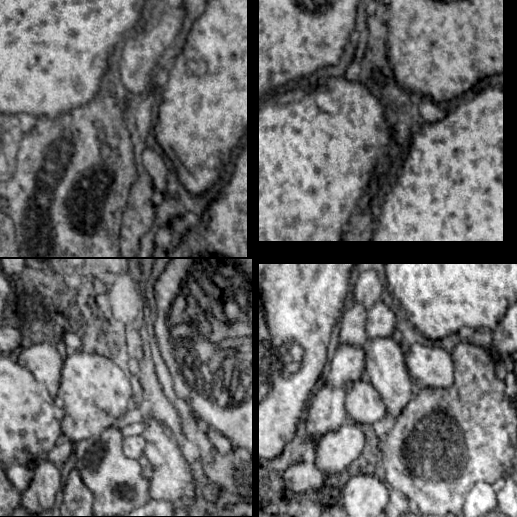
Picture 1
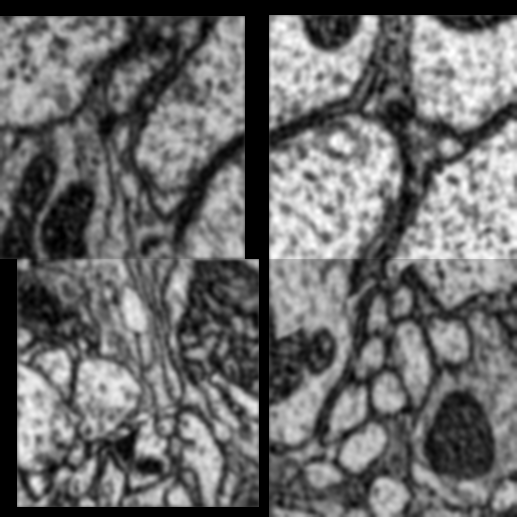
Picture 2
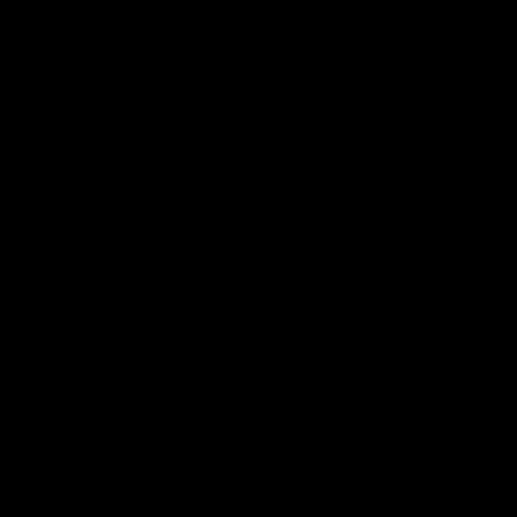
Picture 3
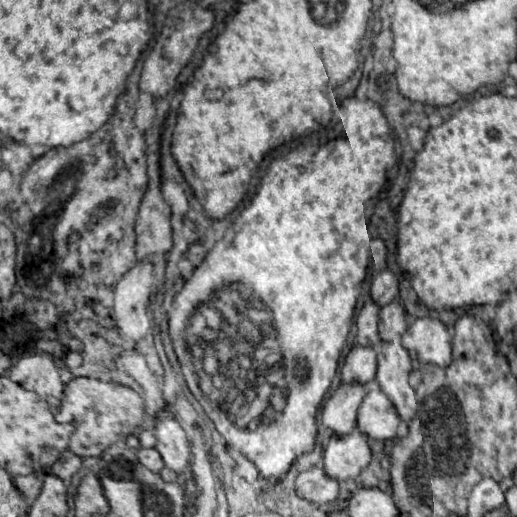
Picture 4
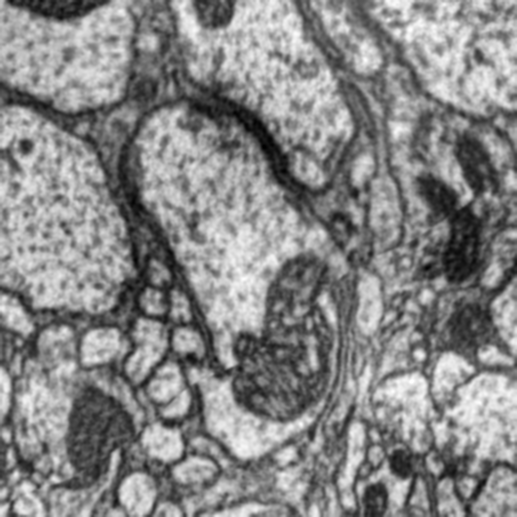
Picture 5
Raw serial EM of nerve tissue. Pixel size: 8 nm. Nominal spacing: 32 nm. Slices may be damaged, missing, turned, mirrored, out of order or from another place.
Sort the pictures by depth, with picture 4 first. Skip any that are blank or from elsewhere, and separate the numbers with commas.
4, 5, 1, 2

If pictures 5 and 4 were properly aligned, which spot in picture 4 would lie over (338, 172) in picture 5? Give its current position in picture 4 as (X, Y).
(195, 196)

